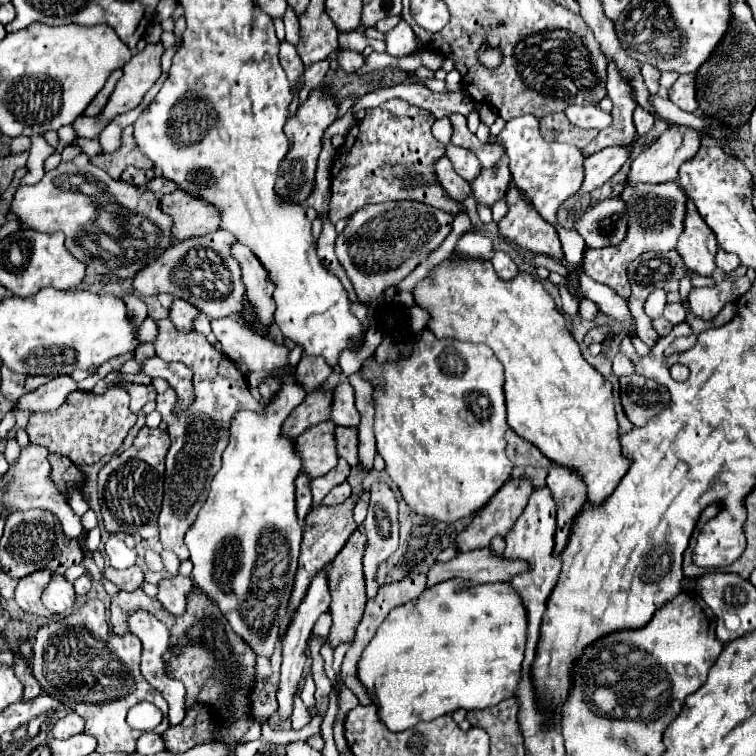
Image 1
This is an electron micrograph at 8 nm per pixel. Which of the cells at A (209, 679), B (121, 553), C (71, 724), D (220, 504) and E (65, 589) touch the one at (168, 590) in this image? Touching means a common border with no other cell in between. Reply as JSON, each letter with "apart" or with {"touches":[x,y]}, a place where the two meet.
{"A":{"touches":[174,613]},"B":"apart","C":"apart","D":{"touches":[194,582]},"E":"apart"}

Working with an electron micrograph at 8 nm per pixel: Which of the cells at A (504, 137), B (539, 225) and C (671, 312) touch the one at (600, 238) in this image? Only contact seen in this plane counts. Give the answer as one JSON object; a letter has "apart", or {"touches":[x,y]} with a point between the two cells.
{"A":{"touches":[580,235]},"B":"apart","C":"apart"}

